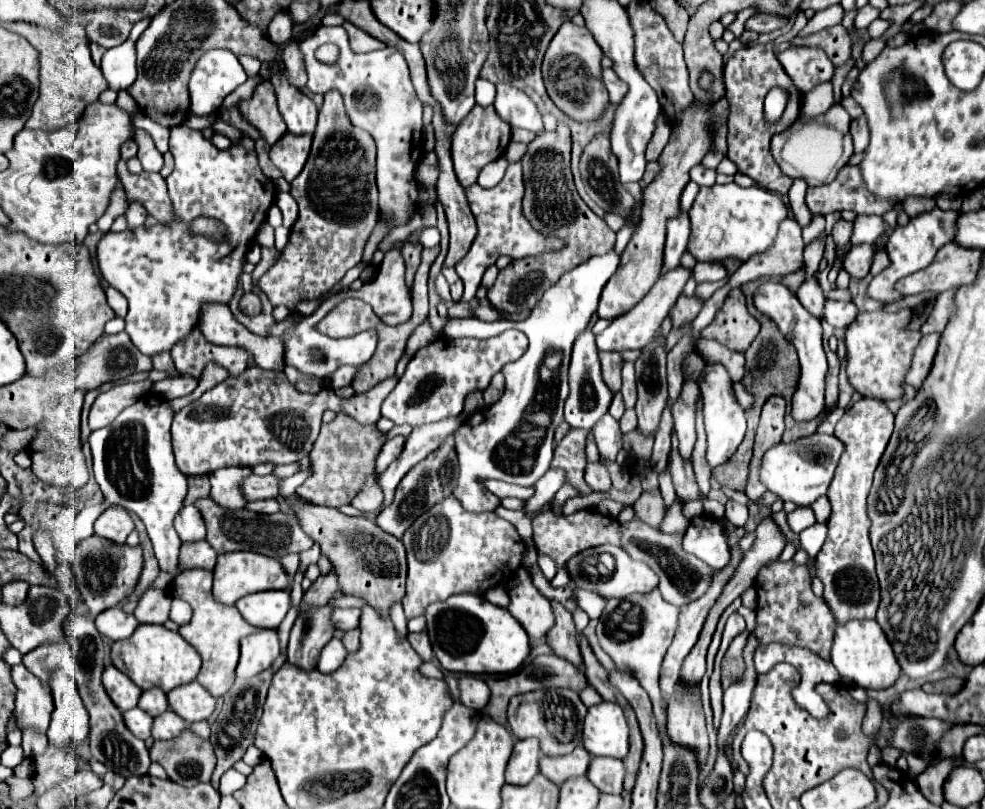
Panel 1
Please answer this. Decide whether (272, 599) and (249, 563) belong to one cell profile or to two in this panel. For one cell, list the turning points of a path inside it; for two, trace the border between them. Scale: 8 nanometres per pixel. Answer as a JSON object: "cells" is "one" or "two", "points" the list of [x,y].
{"cells":"two","points":[[235,605],[237,603],[237,600],[240,600],[241,598],[248,596],[249,594],[264,592],[267,590],[289,589]]}

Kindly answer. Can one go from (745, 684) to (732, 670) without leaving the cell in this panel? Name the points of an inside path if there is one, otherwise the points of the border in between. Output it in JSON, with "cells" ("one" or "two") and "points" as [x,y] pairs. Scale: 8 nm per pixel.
{"cells":"two","points":[[725,689],[734,681],[737,681],[737,678],[745,671],[742,651],[750,634]]}

